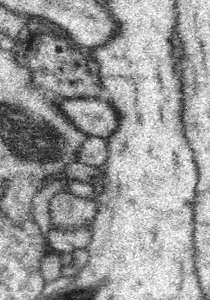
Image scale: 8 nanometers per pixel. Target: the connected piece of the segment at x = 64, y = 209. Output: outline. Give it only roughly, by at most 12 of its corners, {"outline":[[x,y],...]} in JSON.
{"outline":[[68,192],[47,203],[52,225],[75,231],[93,221],[98,201]]}

